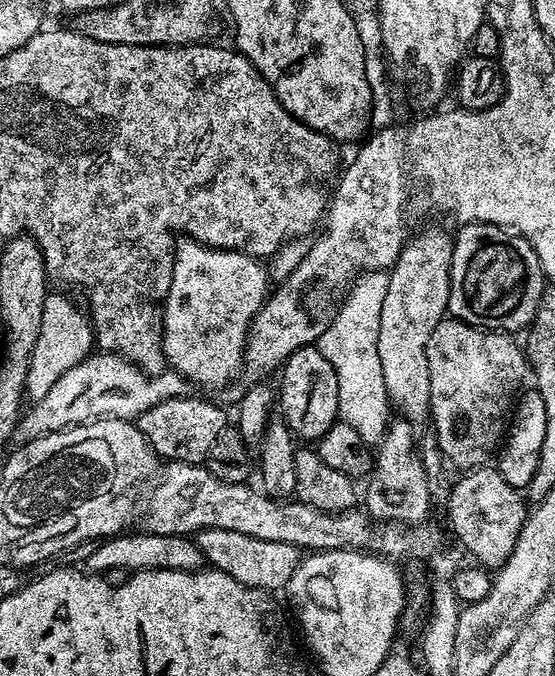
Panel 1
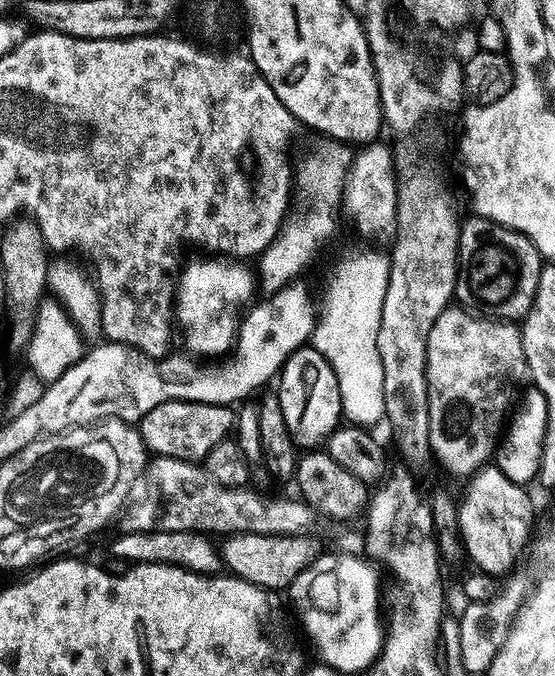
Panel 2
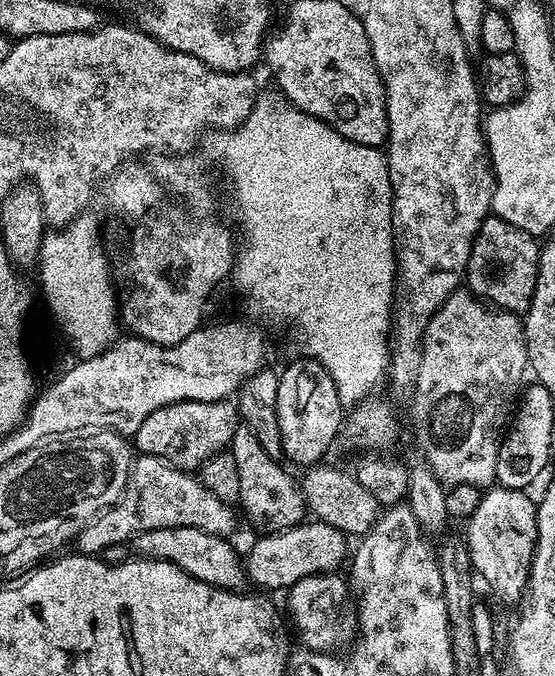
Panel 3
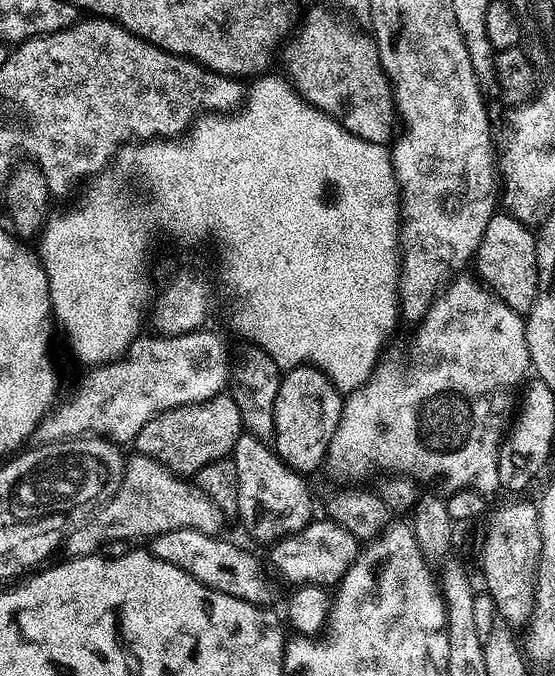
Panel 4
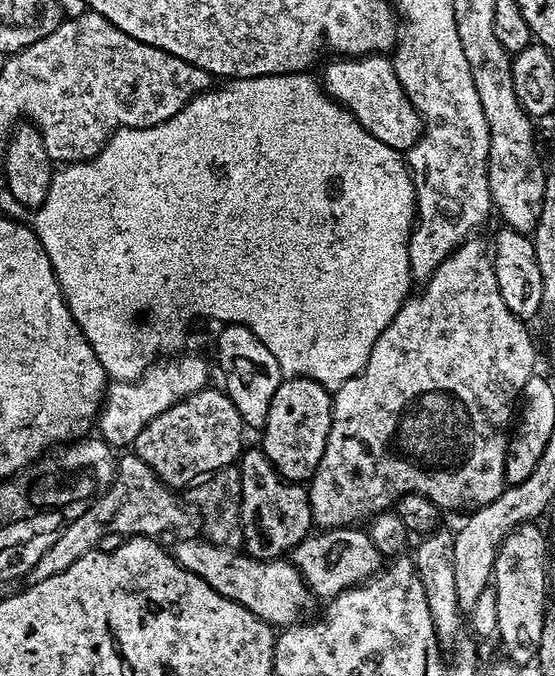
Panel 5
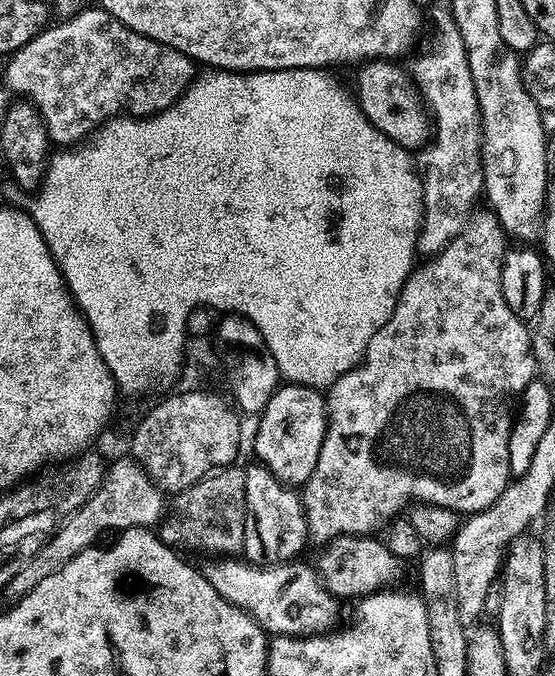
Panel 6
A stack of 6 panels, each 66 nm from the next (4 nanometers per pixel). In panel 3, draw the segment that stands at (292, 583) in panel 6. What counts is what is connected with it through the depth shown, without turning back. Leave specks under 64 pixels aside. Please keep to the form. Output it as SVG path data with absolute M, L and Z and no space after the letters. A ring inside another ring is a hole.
M163 528L139 532L132 537L130 547L136 551L133 553L137 557L177 564L186 574L215 588L240 590L243 589L243 584L246 584L246 573L241 553L238 554L232 549L232 542L223 536L211 536L193 528Z

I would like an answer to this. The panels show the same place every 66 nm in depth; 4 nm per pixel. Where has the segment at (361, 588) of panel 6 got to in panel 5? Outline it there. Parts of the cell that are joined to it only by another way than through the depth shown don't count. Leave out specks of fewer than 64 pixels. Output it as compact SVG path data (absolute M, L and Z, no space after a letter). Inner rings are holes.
M349 526L325 528L309 534L298 547L292 549L290 562L302 574L315 597L331 598L375 576L382 567L382 555L363 527Z

